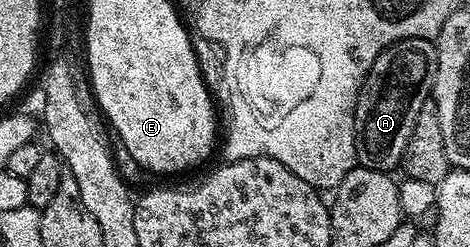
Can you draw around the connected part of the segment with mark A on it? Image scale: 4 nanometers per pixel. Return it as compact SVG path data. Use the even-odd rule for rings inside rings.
M412 42L395 43L379 53L369 63L369 72L357 94L357 104L353 110L355 125L355 153L358 164L367 169L375 169L386 173L400 168L401 154L407 145L407 137L411 137L411 129L415 126L415 117L419 117L419 109L431 95L431 59L420 51L420 46Z

